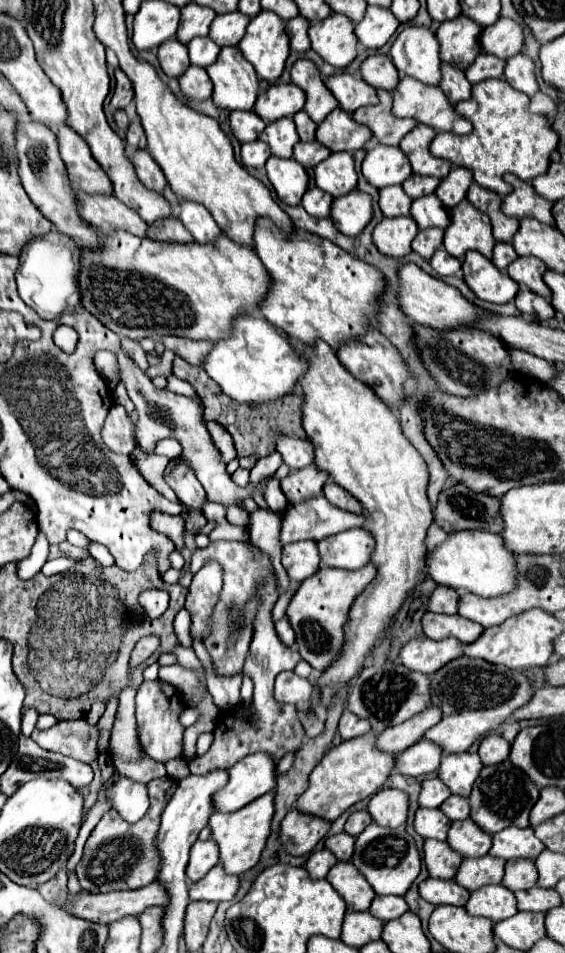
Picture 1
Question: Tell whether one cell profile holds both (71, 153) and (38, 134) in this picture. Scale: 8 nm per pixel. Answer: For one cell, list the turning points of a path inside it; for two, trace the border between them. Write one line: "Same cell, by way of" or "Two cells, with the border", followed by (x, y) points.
Two cells, with the border (56, 130), (55, 135), (57, 136), (59, 153), (62, 157), (62, 160), (64, 161), (71, 187), (75, 191)

